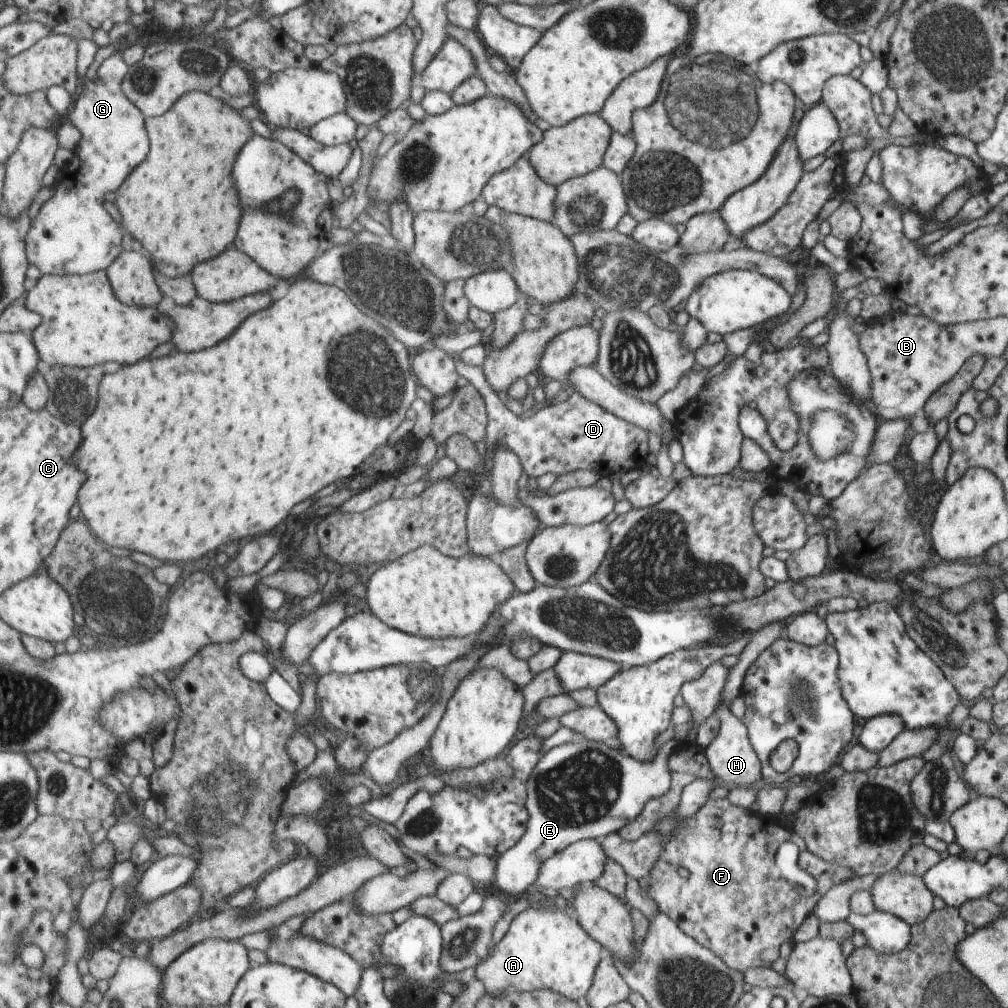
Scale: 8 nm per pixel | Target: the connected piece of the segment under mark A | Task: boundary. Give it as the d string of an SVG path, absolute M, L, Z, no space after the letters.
M556 901L548 905L533 905L512 919L506 935L496 944L492 954L482 964L475 966L475 976L480 982L484 982L486 994L490 996L500 996L512 988L518 992L548 989L577 1001L579 998L585 998L588 988L592 985L594 972L605 951L602 943L596 942L580 926L576 918L568 915L564 903Z

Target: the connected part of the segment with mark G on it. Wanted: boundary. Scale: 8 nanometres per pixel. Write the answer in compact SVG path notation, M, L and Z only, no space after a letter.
M124 49L118 54L106 59L98 70L98 78L87 80L84 92L76 100L71 111L71 121L80 128L84 138L73 165L61 170L57 179L55 195L47 200L40 209L34 221L31 233L28 235L28 256L43 275L87 275L107 271L124 254L124 241L127 236L123 224L112 218L106 210L106 194L117 193L120 186L126 184L128 177L142 164L150 154L152 140L146 119L138 106L124 92L124 82L128 78L130 65L125 61Z

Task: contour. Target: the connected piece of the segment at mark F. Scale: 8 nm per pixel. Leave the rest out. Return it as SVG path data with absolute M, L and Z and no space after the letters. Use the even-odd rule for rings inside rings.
M728 798L707 800L688 820L678 820L673 812L660 821L653 831L670 838L650 870L651 886L646 890L650 898L657 904L659 912L668 914L668 918L674 919L696 942L714 951L729 967L743 973L748 969L771 967L779 957L780 946L788 938L793 938L802 922L814 912L820 898L833 886L857 876L849 867L826 861L809 851L803 836L796 834L791 826L787 827L774 815L757 814L734 806ZM783 842L793 842L799 846L798 866L816 880L816 892L812 896L801 896L788 880L777 877L774 859ZM682 867L689 870L689 878L680 876L679 868Z

